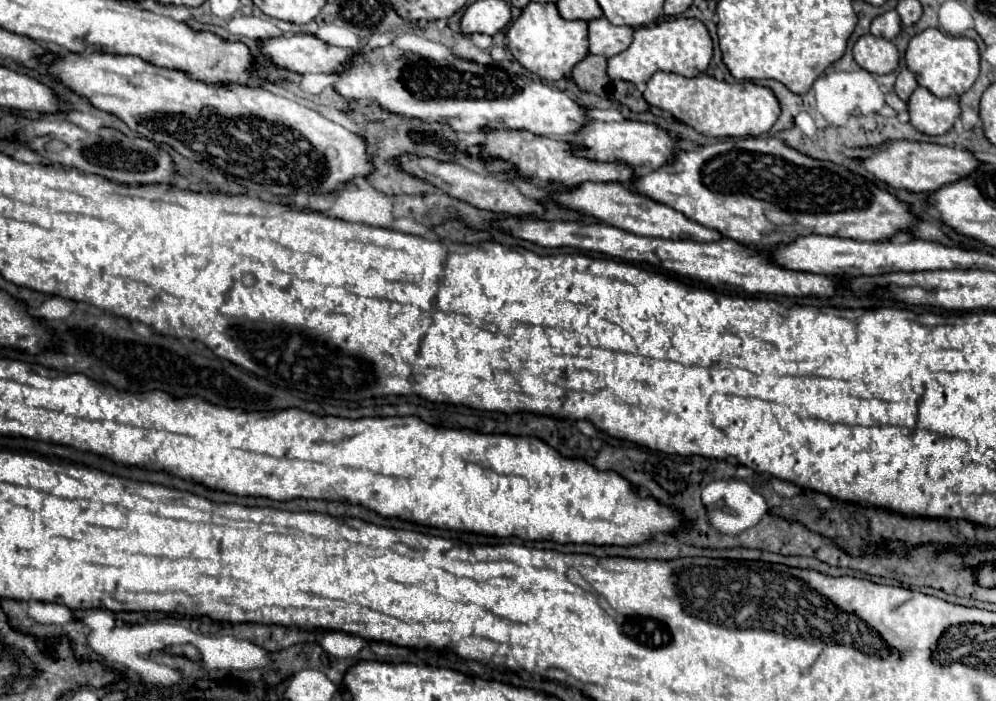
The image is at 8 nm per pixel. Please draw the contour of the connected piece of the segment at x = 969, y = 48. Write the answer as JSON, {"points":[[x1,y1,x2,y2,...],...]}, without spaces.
{"points":[[926,29,910,39,906,49,906,65,912,73,916,73,918,83,932,91,936,97,958,99,966,93,980,73,980,53,978,45,966,37,952,37,938,29]]}

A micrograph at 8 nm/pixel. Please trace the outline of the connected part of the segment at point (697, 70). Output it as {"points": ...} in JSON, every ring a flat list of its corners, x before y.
{"points":[[668,19,656,25,638,27,634,31,632,45,608,59,608,75,612,79,622,79,630,83,646,83,658,69,678,73,682,77,696,77,704,73,710,65,714,45,708,29,698,19]]}

